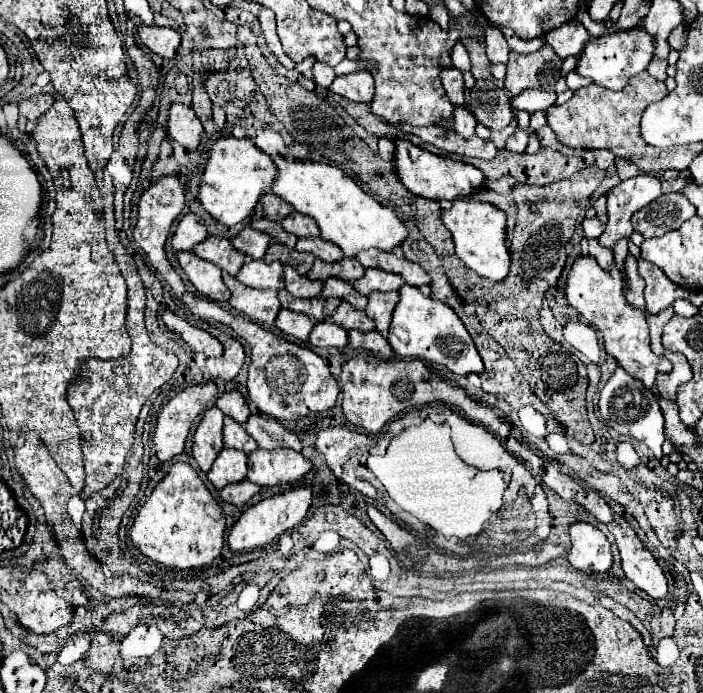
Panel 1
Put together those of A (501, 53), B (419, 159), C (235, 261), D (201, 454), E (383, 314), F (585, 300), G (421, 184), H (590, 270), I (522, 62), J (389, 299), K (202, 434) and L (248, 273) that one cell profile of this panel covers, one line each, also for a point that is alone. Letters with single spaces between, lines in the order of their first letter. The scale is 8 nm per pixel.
A
B G
C
D K
E J
F H
I
L

